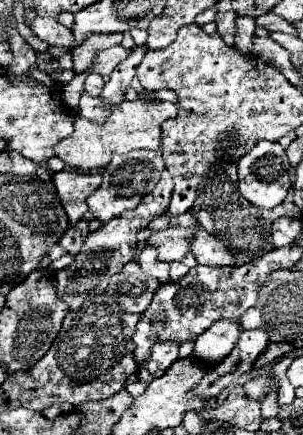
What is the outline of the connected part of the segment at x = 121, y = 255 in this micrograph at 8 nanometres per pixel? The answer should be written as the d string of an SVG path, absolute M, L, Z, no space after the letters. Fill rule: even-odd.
M163 170L161 180L149 194L145 194L145 198L141 200L141 206L137 206L137 210L125 212L125 214L109 220L107 224L103 224L99 230L91 232L87 236L81 252L75 256L73 264L67 266L65 270L55 272L53 288L57 290L57 296L69 306L71 312L79 310L85 304L85 300L103 292L109 284L109 278L115 272L119 272L133 258L135 246L137 246L137 232L141 228L145 228L155 216L161 216L165 212L165 208L169 206L169 200L171 200L171 192L173 192L173 180L169 178L169 172Z

